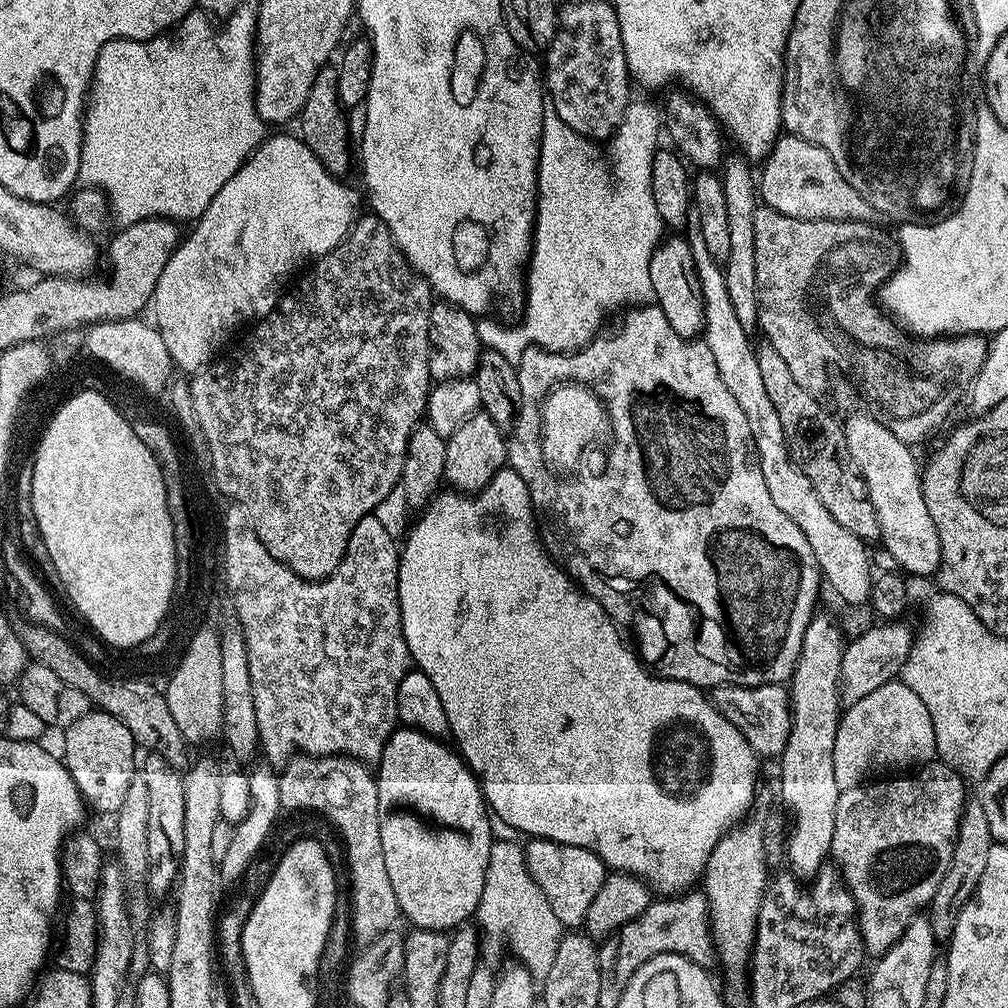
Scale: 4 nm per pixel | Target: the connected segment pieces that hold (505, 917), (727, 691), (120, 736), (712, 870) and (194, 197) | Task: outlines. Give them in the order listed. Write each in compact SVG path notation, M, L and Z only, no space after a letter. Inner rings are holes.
M495 839L486 868L482 898L476 907L475 921L492 937L506 936L508 944L519 963L531 974L533 981L542 982L554 964L558 942L564 927L555 916L546 894L533 880L525 866L523 845L510 840ZM482 926L483 928L482 928Z
M722 684L711 689L712 705L746 738L757 757L780 757L792 729L792 702L784 684L763 684L747 688L741 684Z
M89 710L78 722L63 729L62 759L89 809L114 814L126 798L130 782L138 774L138 745L126 726L109 712Z
M752 819L741 820L735 828L731 828L720 839L718 846L714 846L714 850L706 862L702 877L702 891L708 900L708 925L712 927L712 944L716 948L716 959L719 967L724 967L725 982L732 988L740 989L743 989L746 984L748 969L752 962L752 943L756 941L758 914L764 901L764 893L770 883L768 852L764 849L766 824L763 819L761 821Z
M241 2L223 21L221 28L215 28L213 21L203 11L193 10L171 29L170 34L161 34L151 40L111 40L96 59L96 72L92 75L90 99L84 113L84 141L80 155L81 185L98 188L108 198L111 215L116 216L117 225L133 224L139 220L167 218L177 222L195 222L214 202L214 194L234 178L234 174L244 165L245 160L256 151L266 138L266 125L256 113L256 9L248 2Z

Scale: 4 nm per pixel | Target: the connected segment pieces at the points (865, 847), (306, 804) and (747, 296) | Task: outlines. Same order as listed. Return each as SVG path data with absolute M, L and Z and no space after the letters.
M933 762L915 769L911 774L880 778L841 792L834 810L834 842L830 856L835 867L840 869L844 885L856 903L860 937L869 957L878 958L890 950L890 946L902 938L906 926L910 926L910 922L929 907L954 854L960 816L966 803L964 787L966 781L959 772L946 763Z
M296 754L283 765L278 779L281 809L293 808L296 814L305 810L319 814L332 825L342 841L351 877L351 931L355 939L369 942L385 935L398 920L398 909L390 874L386 874L386 858L382 858L378 786L373 769L353 756Z
M743 154L725 155L722 179L726 190L726 214L730 225L730 258L723 261L726 290L734 302L734 314L744 329L755 329L759 322L758 270L754 270L754 214L758 207L758 180L753 165Z

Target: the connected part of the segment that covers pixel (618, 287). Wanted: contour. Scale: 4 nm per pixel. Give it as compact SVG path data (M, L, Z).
M636 98L629 99L628 105L626 106L626 114L622 118L619 128L610 139L607 141L606 147L608 147L608 164L604 164L604 156L599 152L597 145L593 141L589 140L586 136L579 136L579 134L574 131L570 126L566 126L566 122L562 122L562 118L558 118L558 110L554 110L554 106L548 102L544 105L544 117L542 118L542 138L540 139L540 165L536 171L536 223L532 229L532 254L526 265L526 292L528 288L528 301L524 304L524 321L521 324L516 324L513 328L507 328L504 324L499 324L496 320L484 320L488 318L480 318L476 320L476 333L480 339L481 345L484 348L489 348L490 350L498 350L498 354L502 354L502 358L506 358L506 362L510 362L514 365L519 365L522 354L527 348L542 348L546 352L574 352L577 348L584 348L591 342L591 340L596 339L597 336L601 335L602 329L600 328L604 324L604 319L607 318L611 312L619 313L621 310L627 310L637 306L644 306L653 299L652 287L650 286L650 260L654 254L654 250L660 244L660 241L665 239L666 229L664 223L662 222L662 214L658 214L658 206L654 202L654 190L650 190L650 166L654 166L654 154L661 147L660 144L660 132L662 136L662 112L659 107L656 108L648 100L636 100Z

